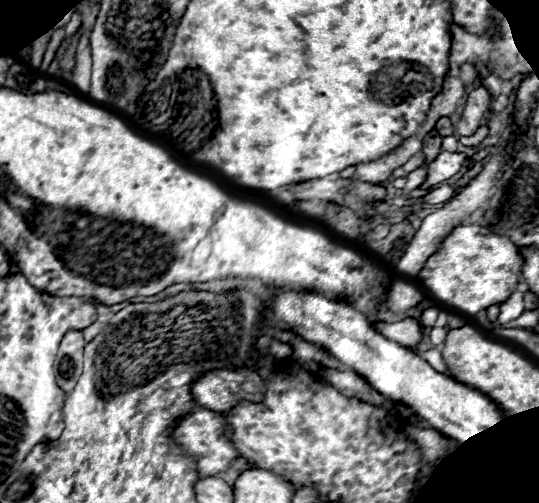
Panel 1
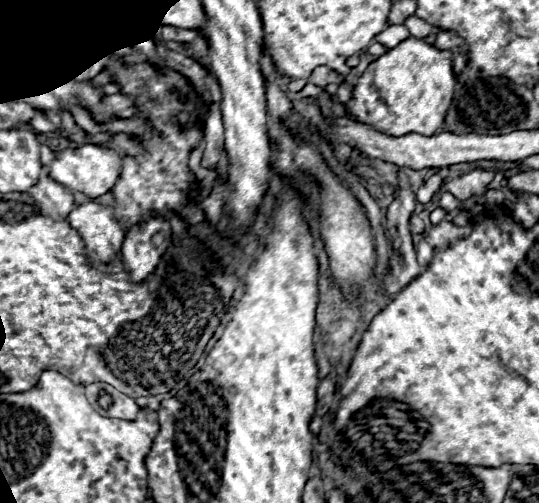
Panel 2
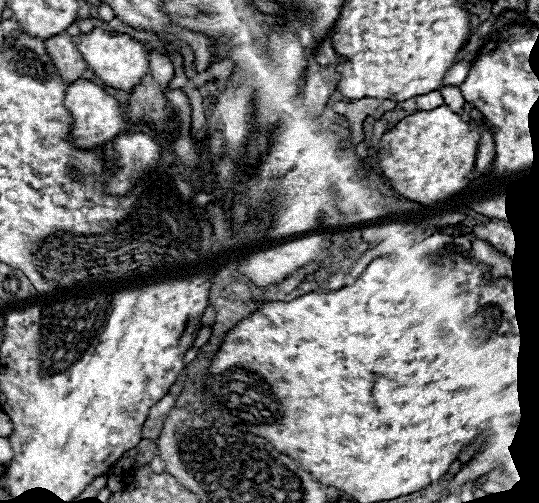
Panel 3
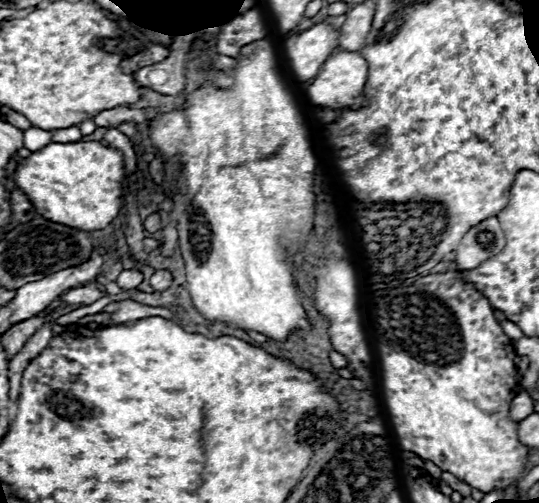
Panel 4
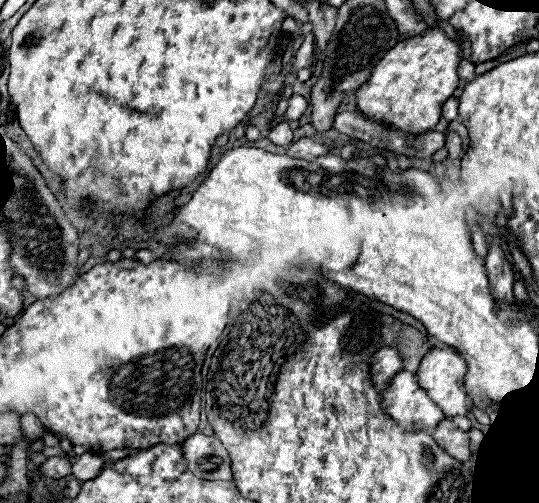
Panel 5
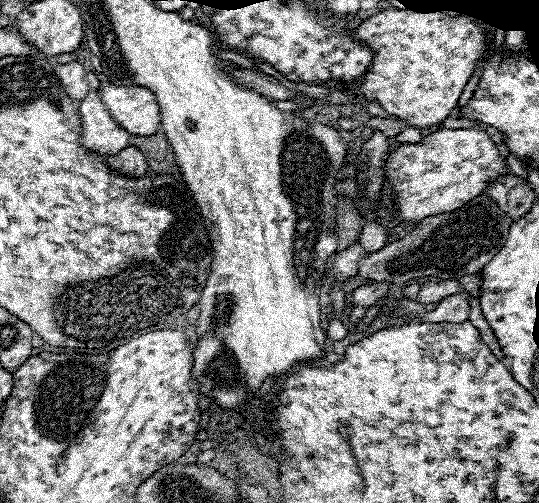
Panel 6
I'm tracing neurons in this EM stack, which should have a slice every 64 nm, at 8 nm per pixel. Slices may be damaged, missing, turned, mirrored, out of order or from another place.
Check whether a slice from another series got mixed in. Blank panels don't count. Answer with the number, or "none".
none

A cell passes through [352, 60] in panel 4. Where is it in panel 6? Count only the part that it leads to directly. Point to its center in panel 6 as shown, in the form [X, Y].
[99, 133]

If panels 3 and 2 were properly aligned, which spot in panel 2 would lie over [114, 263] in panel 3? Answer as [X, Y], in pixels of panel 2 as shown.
[174, 333]

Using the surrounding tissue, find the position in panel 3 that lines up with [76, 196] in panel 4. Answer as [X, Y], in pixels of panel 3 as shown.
[438, 163]

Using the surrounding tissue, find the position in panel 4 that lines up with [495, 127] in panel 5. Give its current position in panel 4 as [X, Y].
[64, 89]

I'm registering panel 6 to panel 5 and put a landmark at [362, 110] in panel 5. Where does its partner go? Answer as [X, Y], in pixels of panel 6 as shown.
[390, 222]

